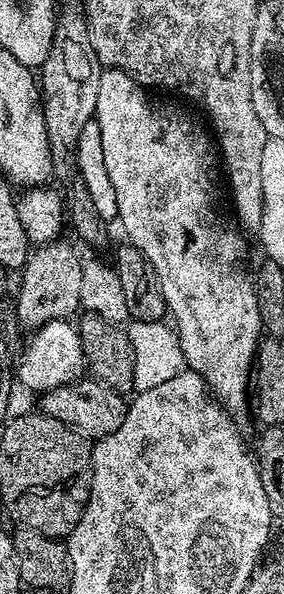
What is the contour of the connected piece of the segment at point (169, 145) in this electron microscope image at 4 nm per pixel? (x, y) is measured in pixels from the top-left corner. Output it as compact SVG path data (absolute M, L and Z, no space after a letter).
M105 68L99 78L99 102L95 102L97 115L95 119L99 122L99 135L103 137L103 158L107 165L107 174L111 178L111 183L115 186L115 198L119 201L119 224L125 227L128 243L134 244L137 249L145 255L145 260L149 263L153 273L157 276L157 284L161 288L161 293L165 299L165 307L168 315L173 315L172 323L181 349L183 358L188 371L197 372L205 380L209 391L214 400L230 414L241 412L251 404L251 377L253 374L253 359L257 356L257 346L263 339L263 329L259 318L259 302L255 294L253 276L245 269L245 240L242 229L235 226L232 219L229 220L217 209L217 176L219 180L219 156L215 151L214 141L210 133L204 127L200 128L191 117L185 112L180 112L177 108L172 108L169 104L160 104L157 100L152 100L148 96L143 85L137 80L136 76L125 72L122 68Z

